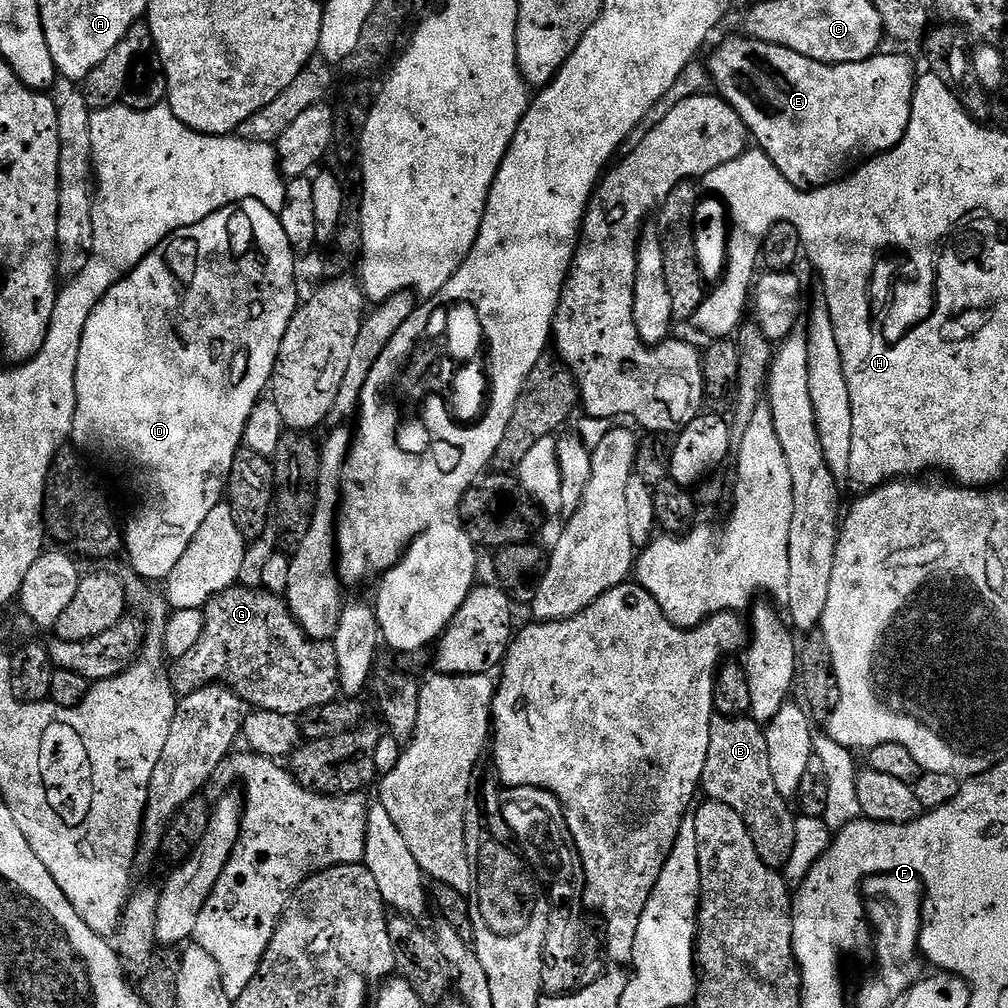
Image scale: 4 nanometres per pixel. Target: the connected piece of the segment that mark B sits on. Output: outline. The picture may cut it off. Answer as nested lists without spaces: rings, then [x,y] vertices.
[[[713,715],[701,789],[709,799],[738,812],[746,822],[760,860],[767,868],[783,869],[794,848],[797,817],[785,796],[778,794],[770,769],[764,728],[759,723],[748,716],[726,718]]]

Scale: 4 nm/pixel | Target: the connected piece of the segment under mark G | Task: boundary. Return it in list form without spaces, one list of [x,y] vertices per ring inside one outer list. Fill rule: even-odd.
[[[233,586],[220,592],[210,603],[205,604],[204,629],[195,652],[190,657],[196,672],[171,673],[172,690],[177,697],[188,696],[195,688],[217,682],[237,691],[245,705],[261,712],[277,712],[297,718],[306,710],[332,704],[341,691],[338,674],[338,654],[330,642],[310,640],[292,616],[287,599],[261,589]]]

